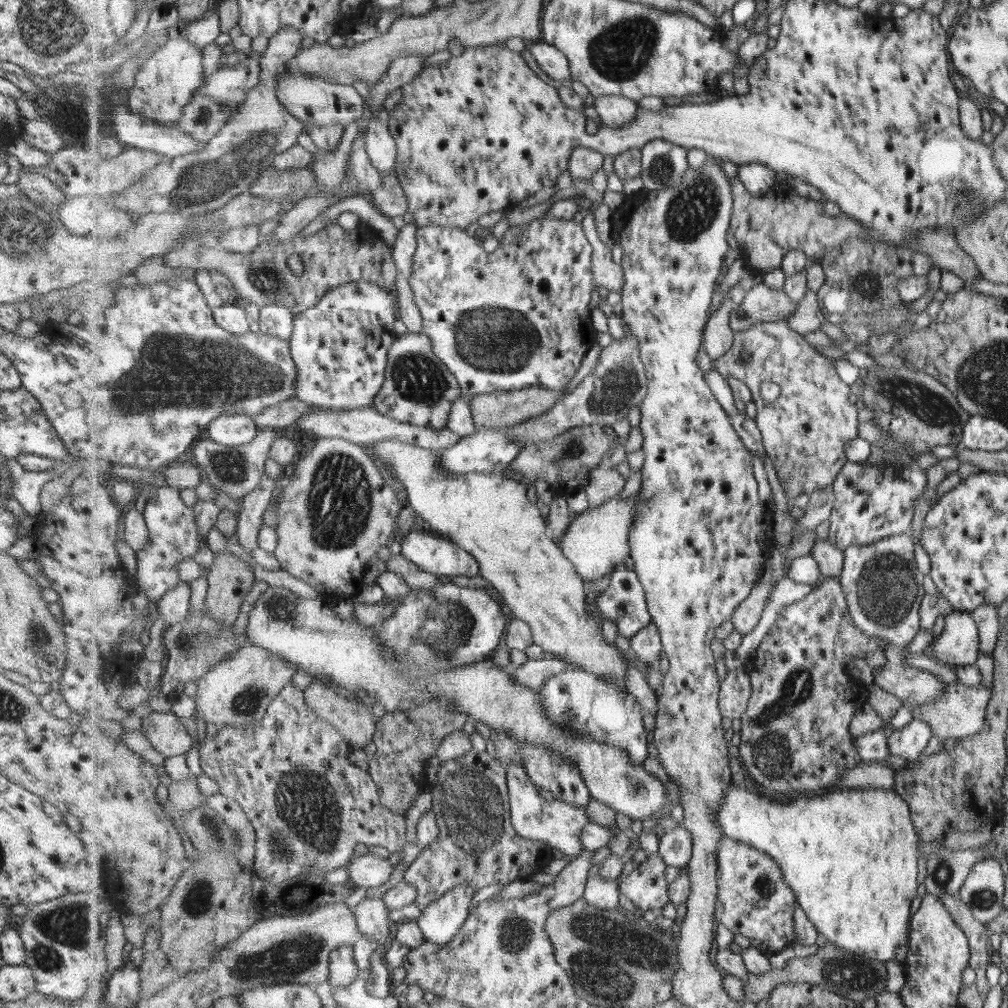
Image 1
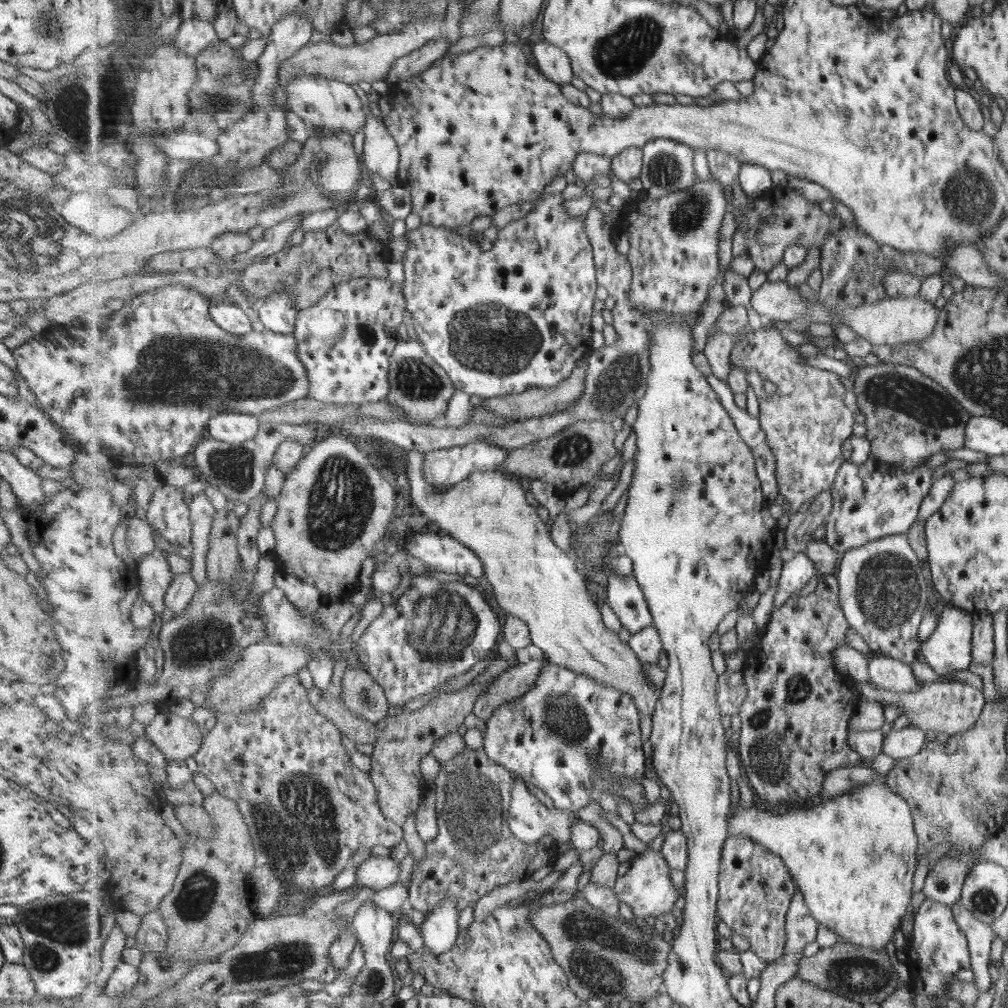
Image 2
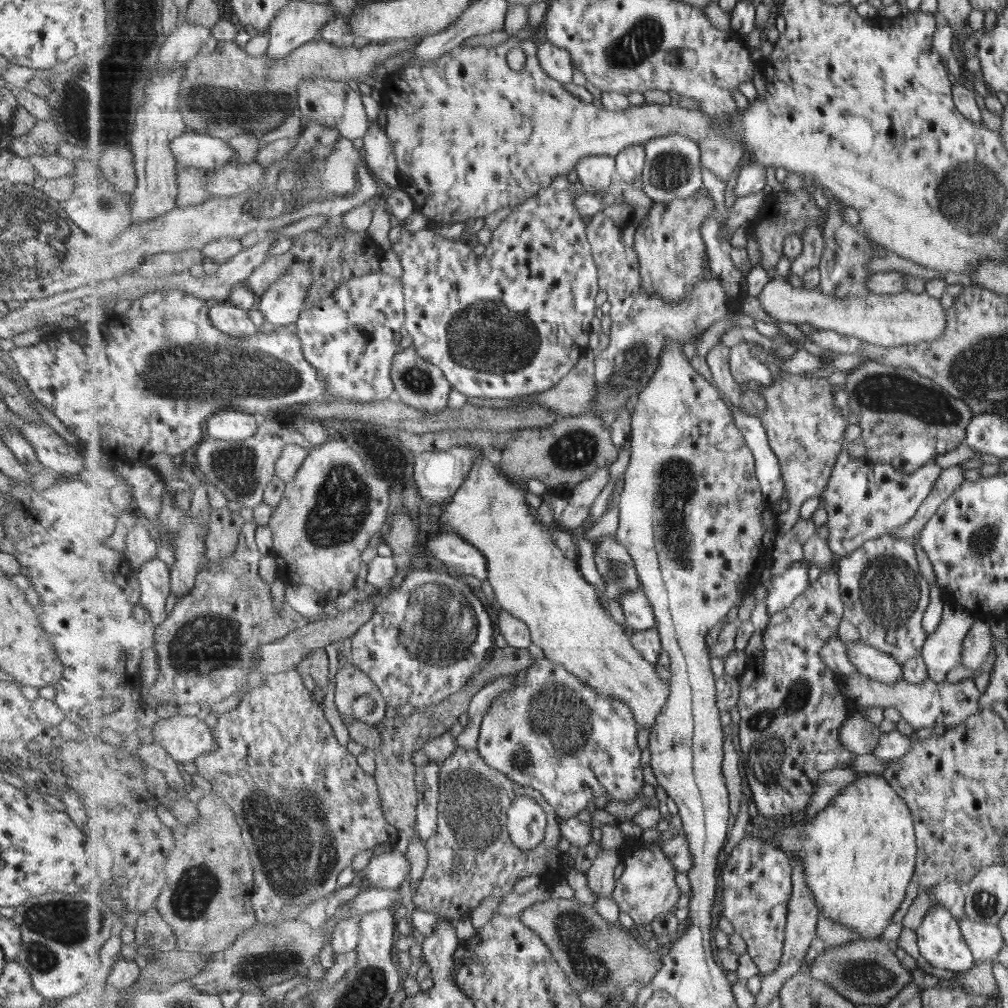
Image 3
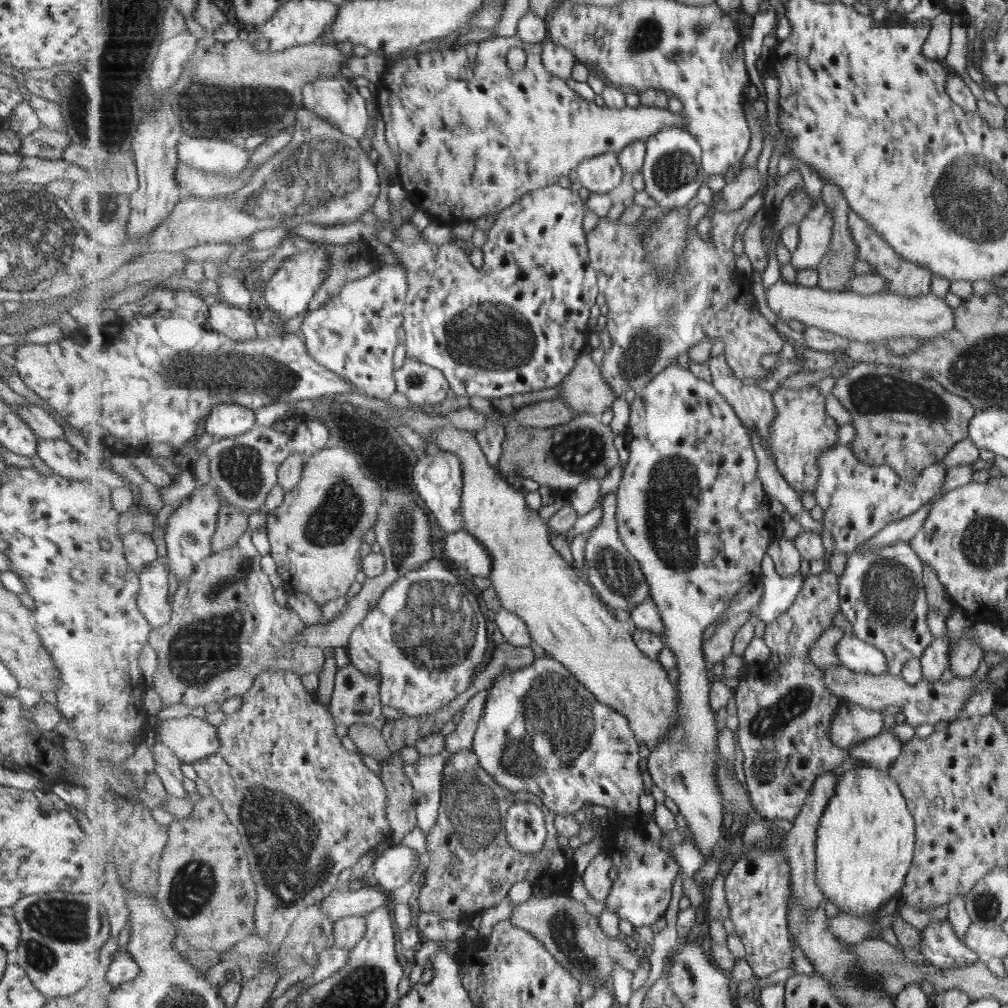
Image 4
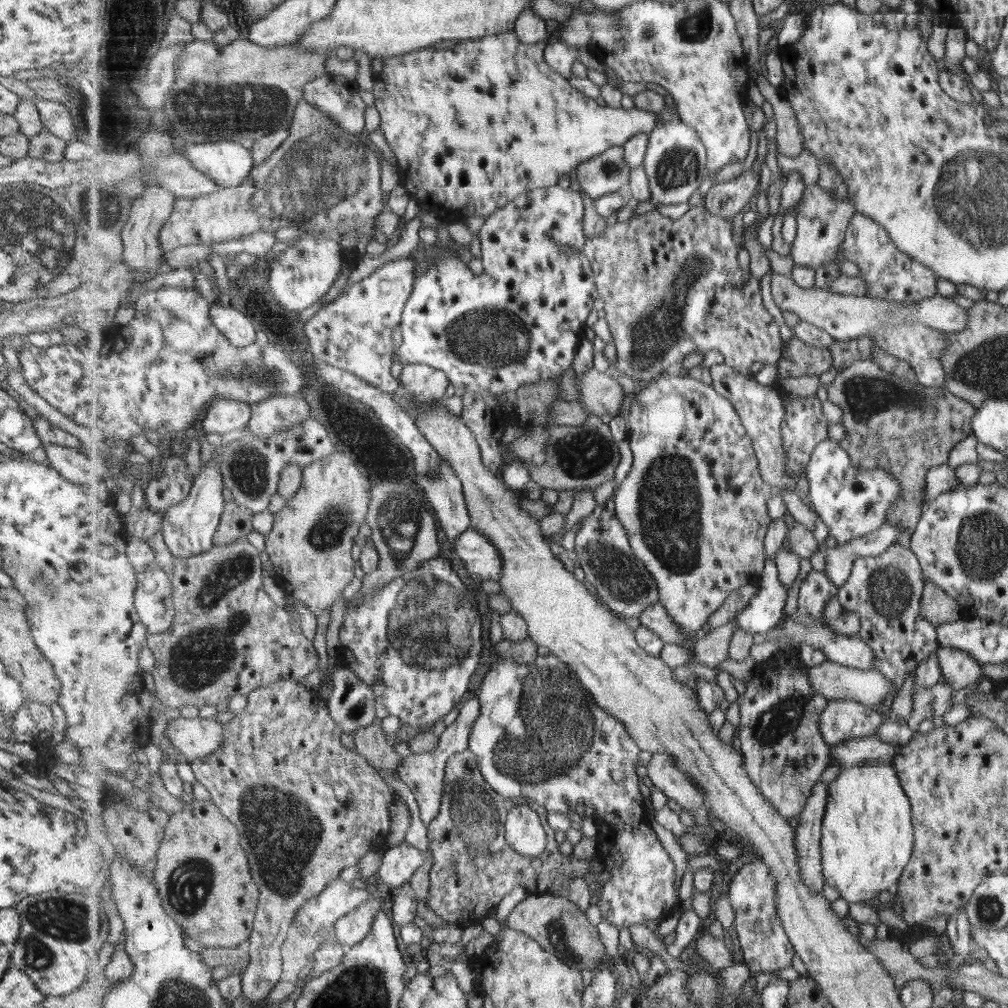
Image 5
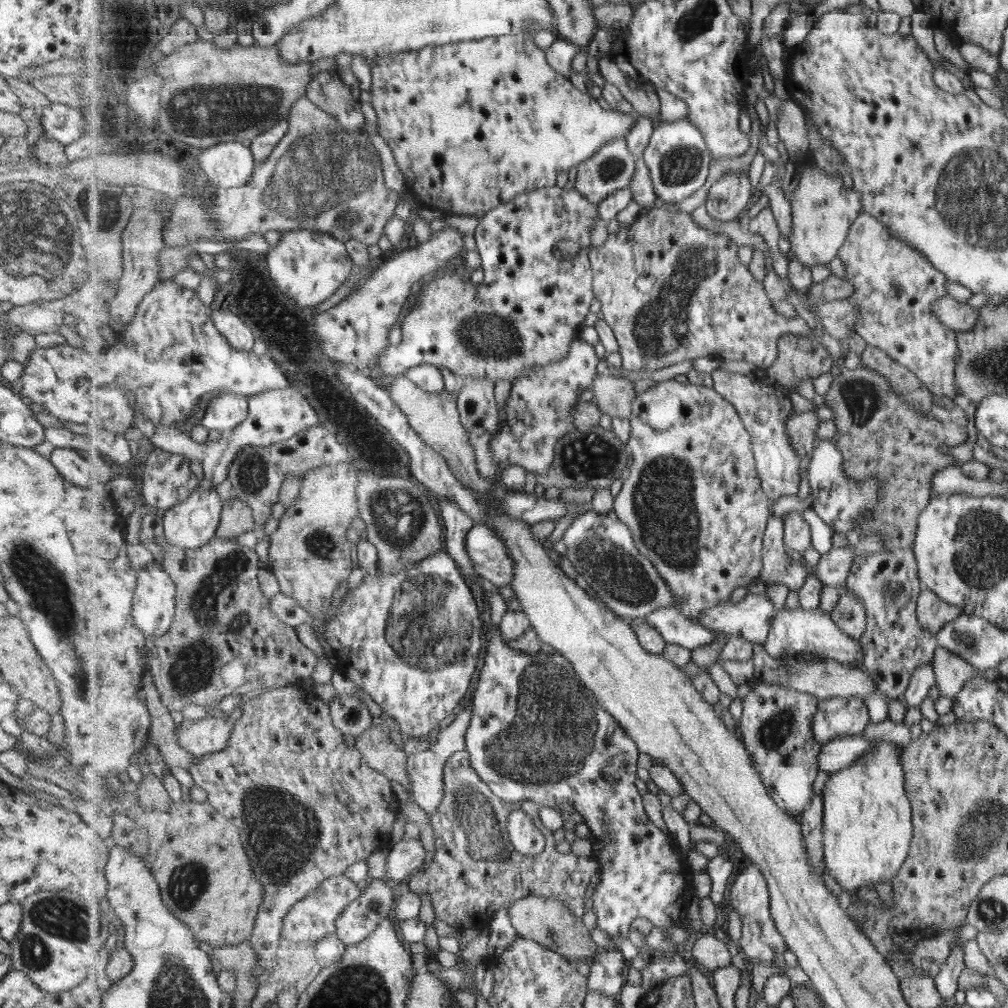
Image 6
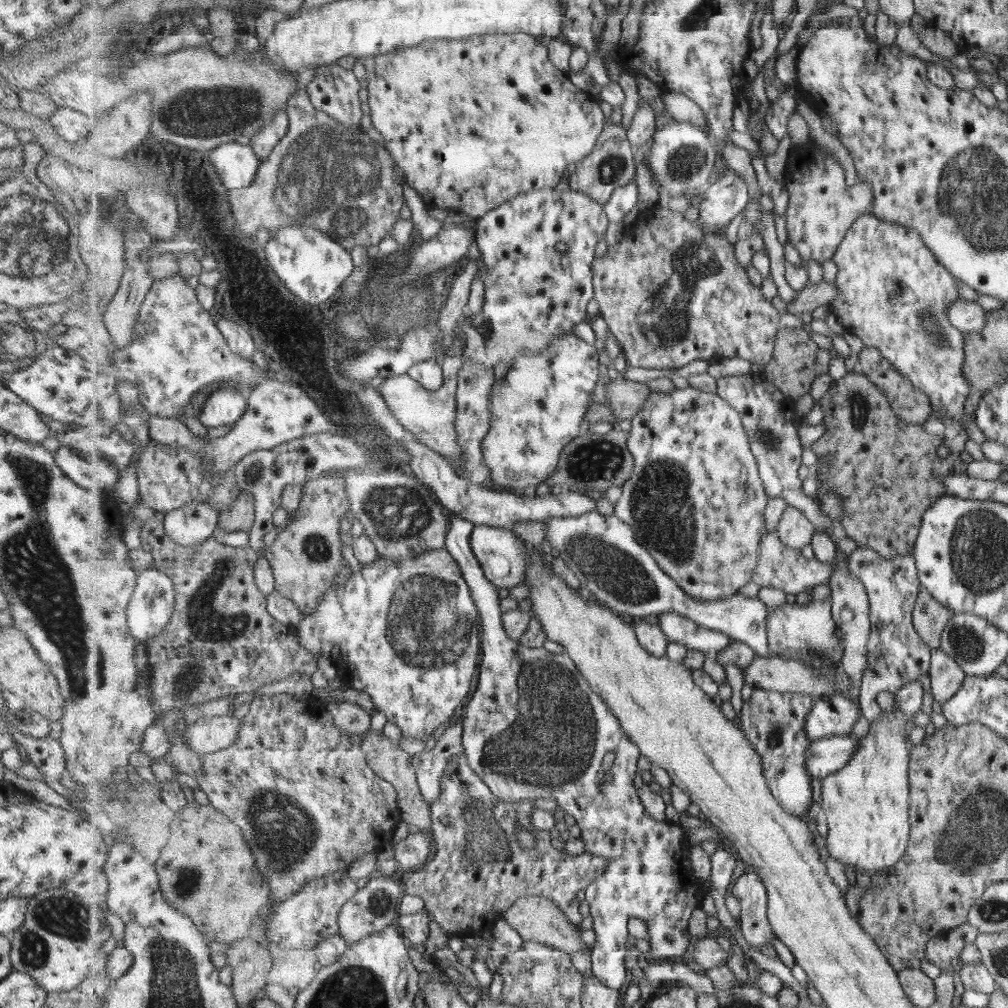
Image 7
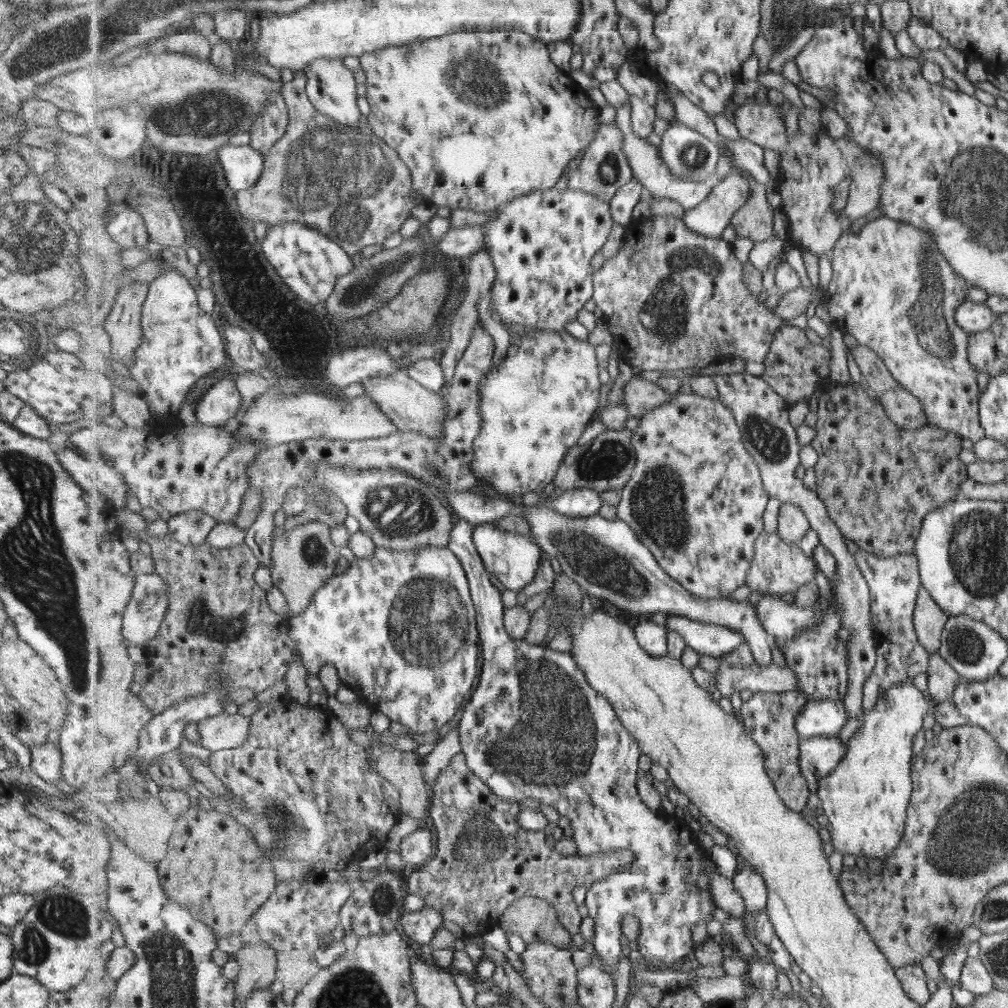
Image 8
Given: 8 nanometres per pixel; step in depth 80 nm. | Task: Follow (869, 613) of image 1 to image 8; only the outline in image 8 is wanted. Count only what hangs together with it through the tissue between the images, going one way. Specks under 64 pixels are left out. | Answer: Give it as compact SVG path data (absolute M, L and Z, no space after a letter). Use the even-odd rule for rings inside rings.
M860 549L855 553L855 557L857 558L857 565L859 565L859 571L870 586L872 626L878 645L878 659L875 668L864 686L863 712L869 712L873 711L873 708L877 705L877 700L879 700L877 692L889 690L894 687L894 684L910 682L915 676L927 673L930 667L931 654L920 643L914 625L914 610L918 601L919 589L922 587L919 559L917 559L916 554L909 553L901 558L879 557L875 553L868 552L868 549Z

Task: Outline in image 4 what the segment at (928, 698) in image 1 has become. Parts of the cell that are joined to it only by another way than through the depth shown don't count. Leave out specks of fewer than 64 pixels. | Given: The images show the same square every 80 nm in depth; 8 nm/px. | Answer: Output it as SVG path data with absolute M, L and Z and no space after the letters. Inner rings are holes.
M853 631L836 646L836 656L841 664L858 673L890 673L887 655L875 645L861 640Z

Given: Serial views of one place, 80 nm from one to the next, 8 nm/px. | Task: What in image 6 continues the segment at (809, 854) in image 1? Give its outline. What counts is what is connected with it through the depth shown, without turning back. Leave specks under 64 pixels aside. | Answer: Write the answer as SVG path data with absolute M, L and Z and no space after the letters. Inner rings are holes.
M873 740L872 743L872 752L853 766L831 774L823 787L826 870L848 894L856 894L863 886L874 886L883 880L891 881L908 859L914 839L912 800L909 800L906 788L902 746L884 740Z

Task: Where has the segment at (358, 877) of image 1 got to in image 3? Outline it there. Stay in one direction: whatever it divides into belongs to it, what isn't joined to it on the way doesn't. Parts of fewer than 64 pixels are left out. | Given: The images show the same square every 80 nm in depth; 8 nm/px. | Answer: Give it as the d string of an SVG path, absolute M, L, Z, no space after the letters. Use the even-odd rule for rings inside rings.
M391 849L388 853L372 857L364 870L372 886L398 889L411 870L411 861L406 853Z

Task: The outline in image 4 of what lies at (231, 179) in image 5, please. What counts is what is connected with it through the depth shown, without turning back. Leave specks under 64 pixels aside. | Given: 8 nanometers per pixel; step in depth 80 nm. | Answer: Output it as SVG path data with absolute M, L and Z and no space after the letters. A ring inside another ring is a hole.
M184 136L177 145L178 160L196 169L225 177L240 175L249 166L252 153L240 142Z

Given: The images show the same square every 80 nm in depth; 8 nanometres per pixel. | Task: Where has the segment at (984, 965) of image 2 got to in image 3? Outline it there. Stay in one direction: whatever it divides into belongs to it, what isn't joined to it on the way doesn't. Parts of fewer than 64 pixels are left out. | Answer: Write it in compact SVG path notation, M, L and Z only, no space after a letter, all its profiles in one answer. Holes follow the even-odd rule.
M963 916L959 924L961 936L972 952L974 962L992 960L1004 946L1004 938L1001 937L1001 932L997 929L997 922L983 924L973 922Z

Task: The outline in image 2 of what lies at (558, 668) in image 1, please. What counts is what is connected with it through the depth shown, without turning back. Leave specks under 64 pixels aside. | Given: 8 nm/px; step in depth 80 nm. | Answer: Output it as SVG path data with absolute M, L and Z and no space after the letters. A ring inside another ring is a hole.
M529 660L501 673L491 687L477 698L472 713L483 720L489 719L501 705L535 688L544 666L545 660Z

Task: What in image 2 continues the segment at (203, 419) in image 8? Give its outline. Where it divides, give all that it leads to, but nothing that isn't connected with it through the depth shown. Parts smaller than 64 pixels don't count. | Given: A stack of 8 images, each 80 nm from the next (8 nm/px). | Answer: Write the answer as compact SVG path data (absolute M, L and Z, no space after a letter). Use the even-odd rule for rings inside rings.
M225 412L209 421L210 438L230 444L242 444L255 439L260 432L261 422L257 416Z

